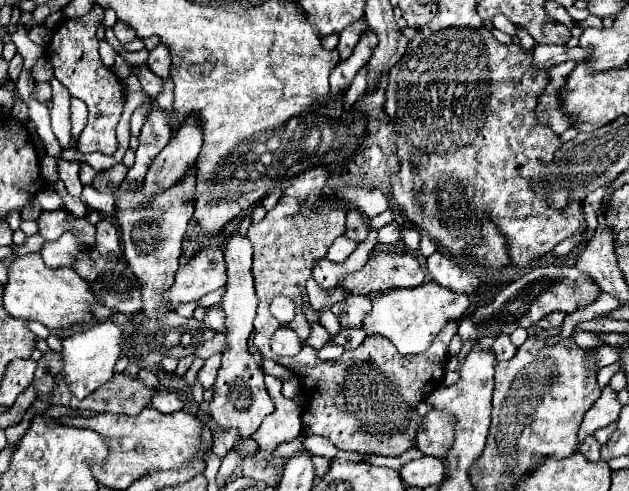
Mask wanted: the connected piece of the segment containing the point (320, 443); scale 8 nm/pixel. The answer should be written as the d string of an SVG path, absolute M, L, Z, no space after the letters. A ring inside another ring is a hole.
M309 435L303 438L302 443L305 449L309 450L312 454L327 457L327 458L340 458L343 460L351 460L351 462L359 462L363 456L355 454L355 452L342 451L333 448L333 444L329 439L318 436Z

